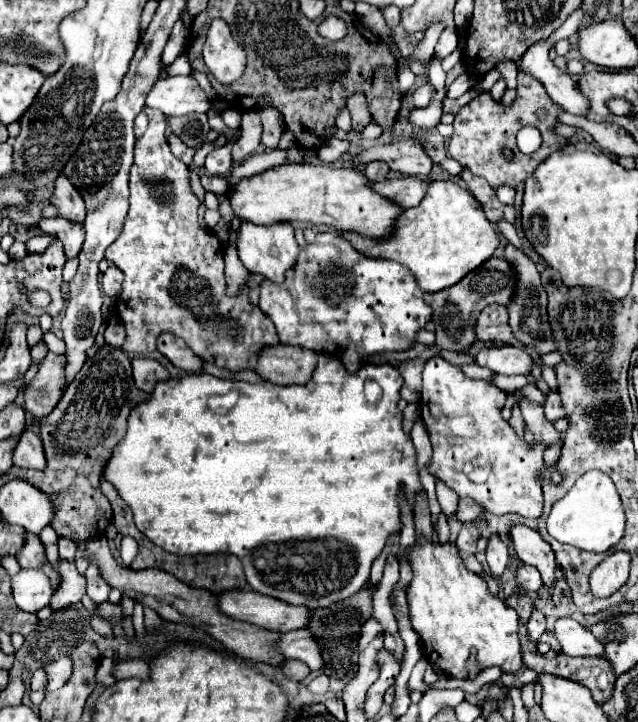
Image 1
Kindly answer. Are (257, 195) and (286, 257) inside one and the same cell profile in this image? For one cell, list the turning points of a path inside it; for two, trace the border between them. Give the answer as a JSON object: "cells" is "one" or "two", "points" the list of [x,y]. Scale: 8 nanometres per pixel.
{"cells":"two","points":[[242,220],[245,220],[245,222],[254,223],[254,225],[264,224],[265,226],[275,225],[276,223],[291,223]]}

